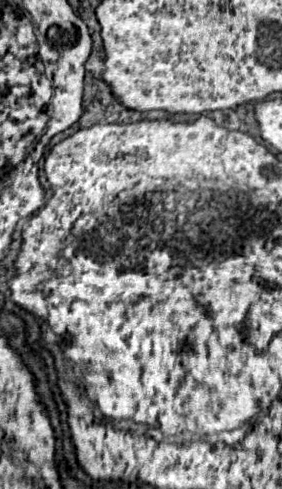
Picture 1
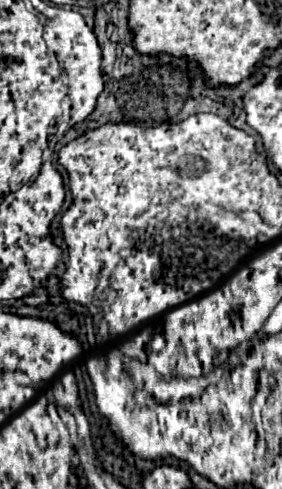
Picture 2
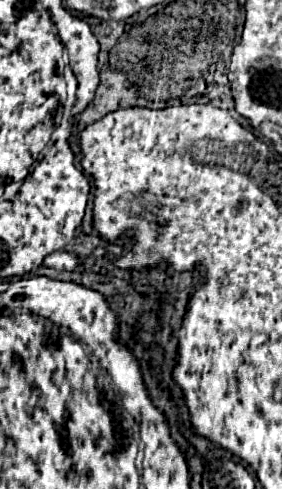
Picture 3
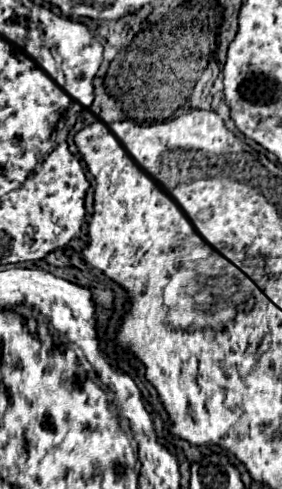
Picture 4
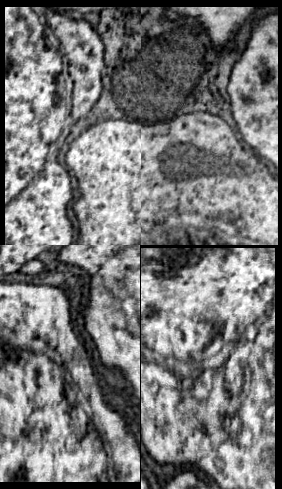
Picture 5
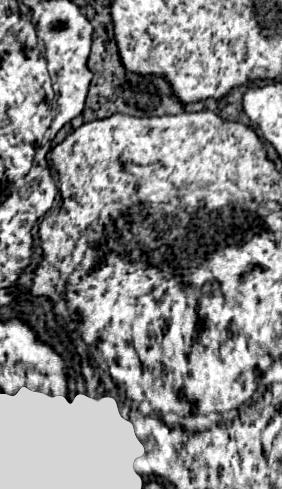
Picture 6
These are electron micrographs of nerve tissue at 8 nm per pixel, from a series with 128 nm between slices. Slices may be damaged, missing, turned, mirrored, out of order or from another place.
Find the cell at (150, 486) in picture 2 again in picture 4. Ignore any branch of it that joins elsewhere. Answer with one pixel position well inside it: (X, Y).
(212, 481)

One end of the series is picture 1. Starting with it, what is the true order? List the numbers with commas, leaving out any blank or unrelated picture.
1, 6, 2, 5, 4, 3

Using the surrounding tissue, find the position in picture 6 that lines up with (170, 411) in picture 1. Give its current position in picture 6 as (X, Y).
(172, 413)

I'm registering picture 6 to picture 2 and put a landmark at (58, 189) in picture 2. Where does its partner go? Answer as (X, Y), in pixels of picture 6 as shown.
(53, 185)

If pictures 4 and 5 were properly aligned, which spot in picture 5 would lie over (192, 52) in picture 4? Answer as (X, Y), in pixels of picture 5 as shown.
(193, 57)

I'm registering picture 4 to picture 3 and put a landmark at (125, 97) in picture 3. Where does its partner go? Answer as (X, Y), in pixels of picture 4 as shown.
(121, 105)

